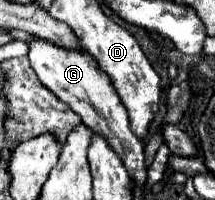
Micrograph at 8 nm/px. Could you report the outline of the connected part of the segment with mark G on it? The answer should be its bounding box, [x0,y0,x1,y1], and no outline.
[27,38,147,184]

